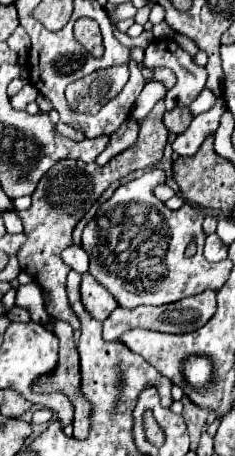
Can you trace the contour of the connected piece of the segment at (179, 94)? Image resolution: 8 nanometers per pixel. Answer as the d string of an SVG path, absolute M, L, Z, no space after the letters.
M153 40L145 48L145 66L165 66L175 72L177 82L165 96L167 110L189 106L207 80L205 68L197 66L191 54L187 54L175 40Z

